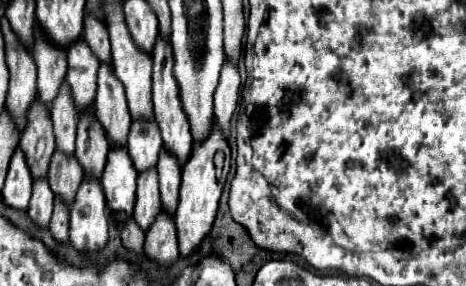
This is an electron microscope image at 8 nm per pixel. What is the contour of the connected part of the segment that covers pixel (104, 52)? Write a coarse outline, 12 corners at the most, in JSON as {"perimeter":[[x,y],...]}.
{"perimeter":[[84,20],[84,40],[100,64],[112,64],[108,30]]}

